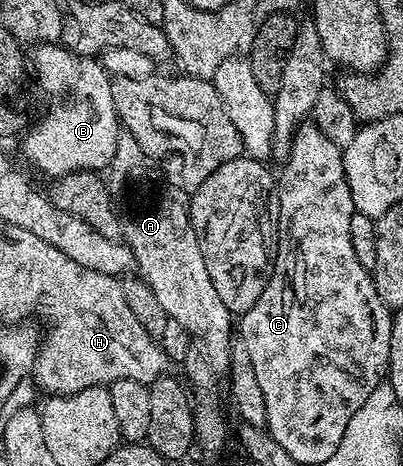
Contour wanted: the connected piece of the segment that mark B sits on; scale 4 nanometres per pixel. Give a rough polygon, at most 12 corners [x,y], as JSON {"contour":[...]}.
{"contour":[[36,44],[43,118],[22,134],[47,179],[106,170],[112,78],[95,57]]}

